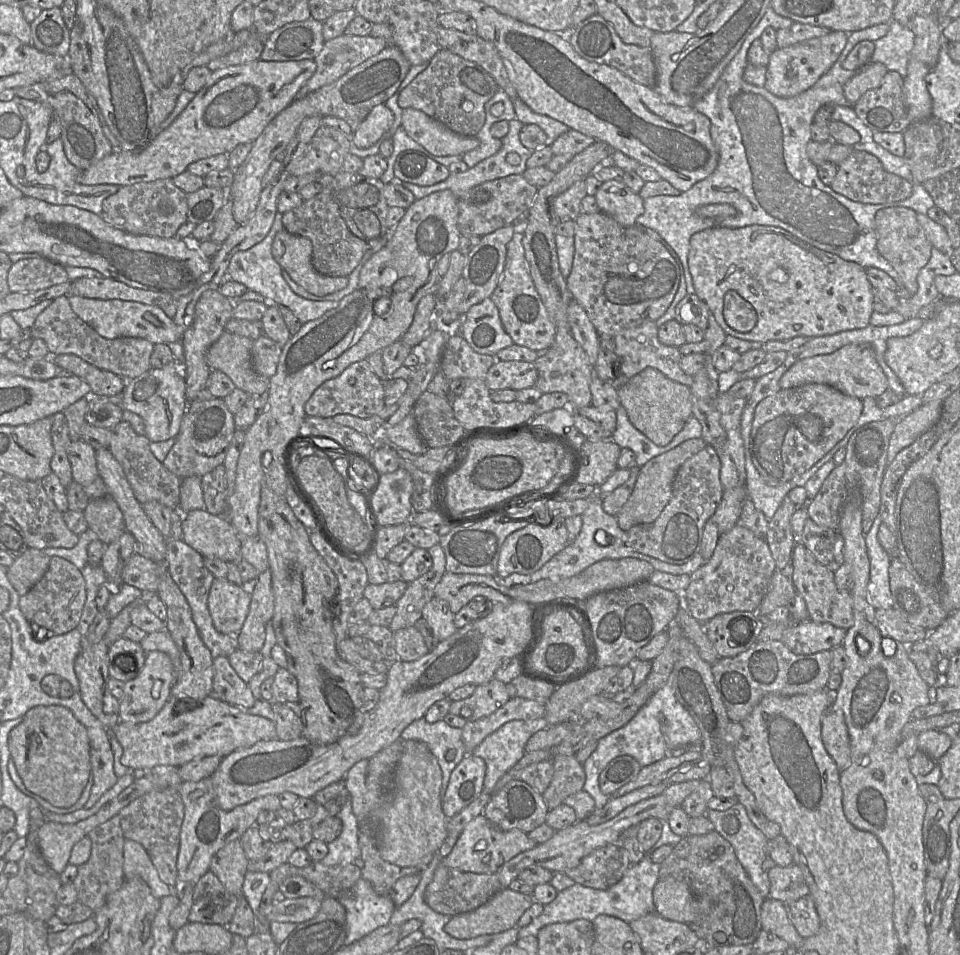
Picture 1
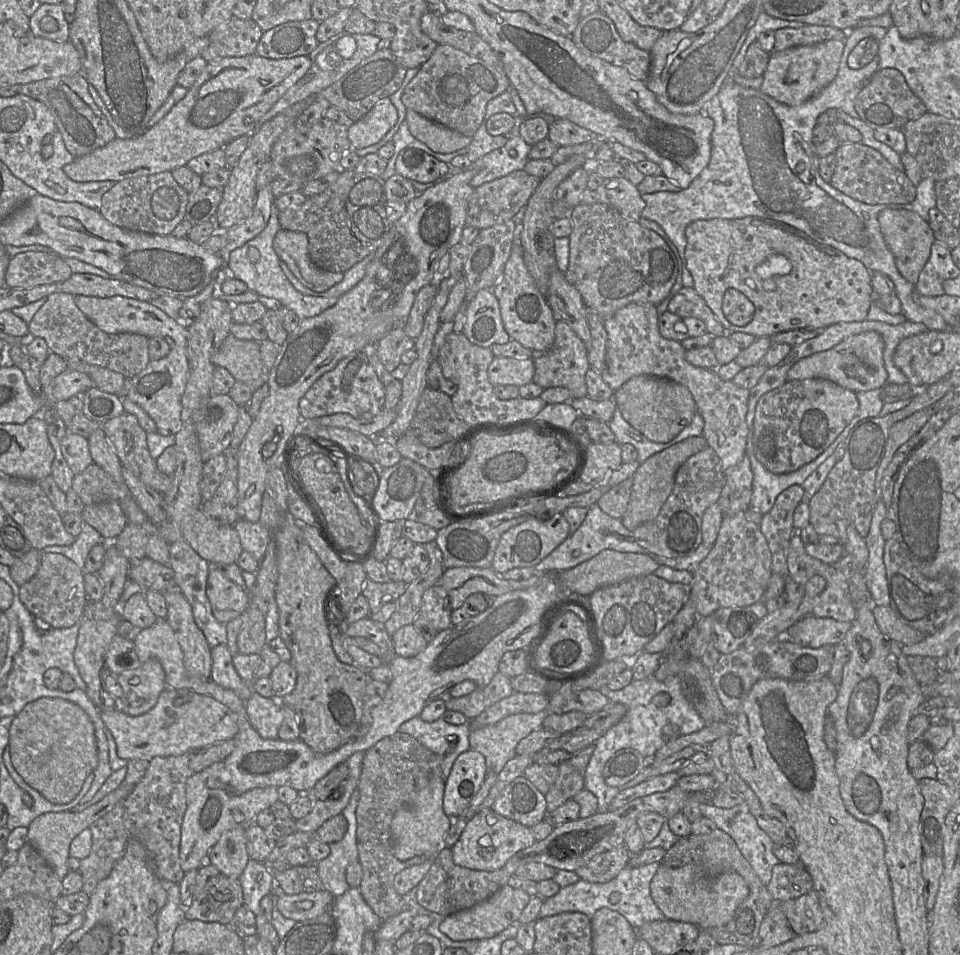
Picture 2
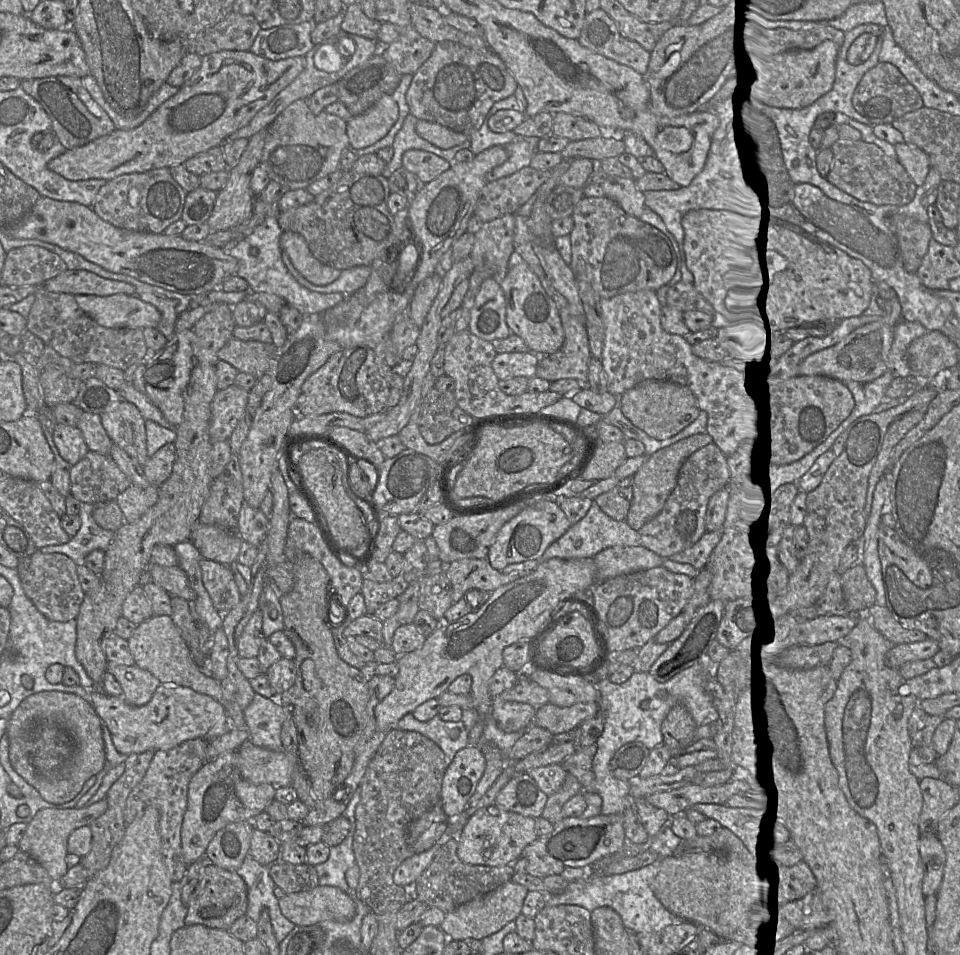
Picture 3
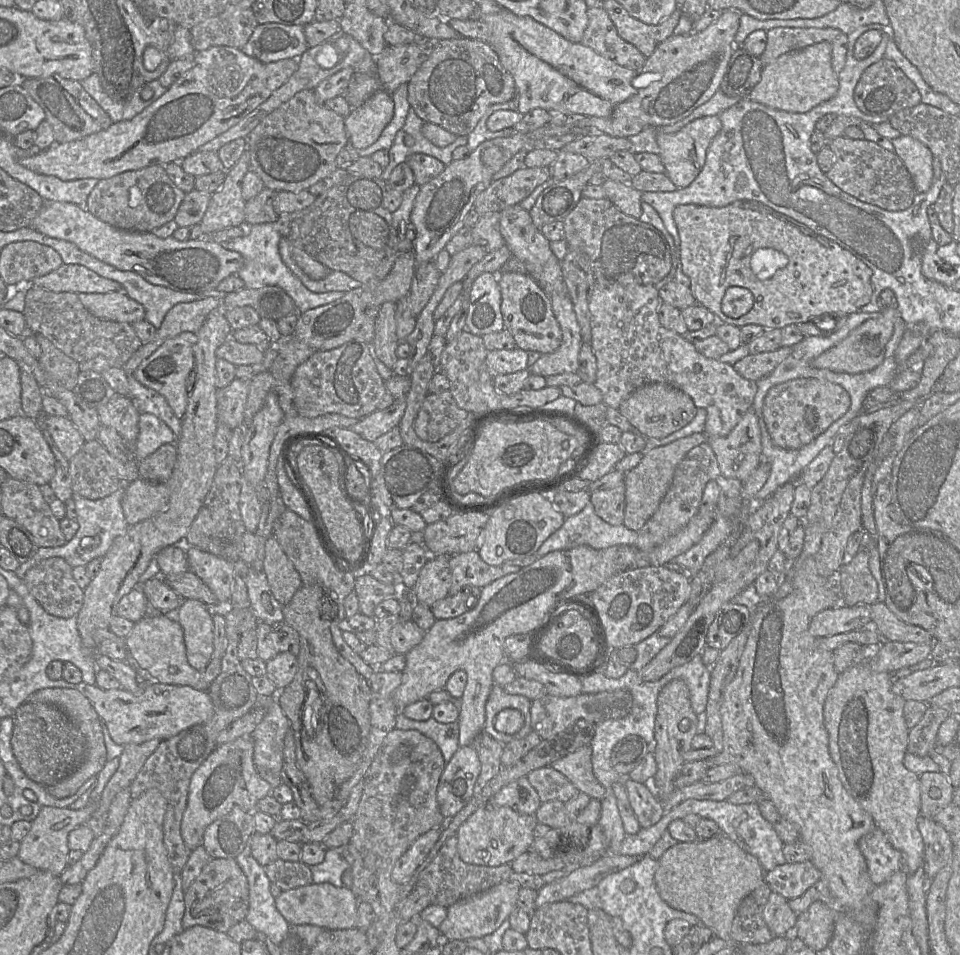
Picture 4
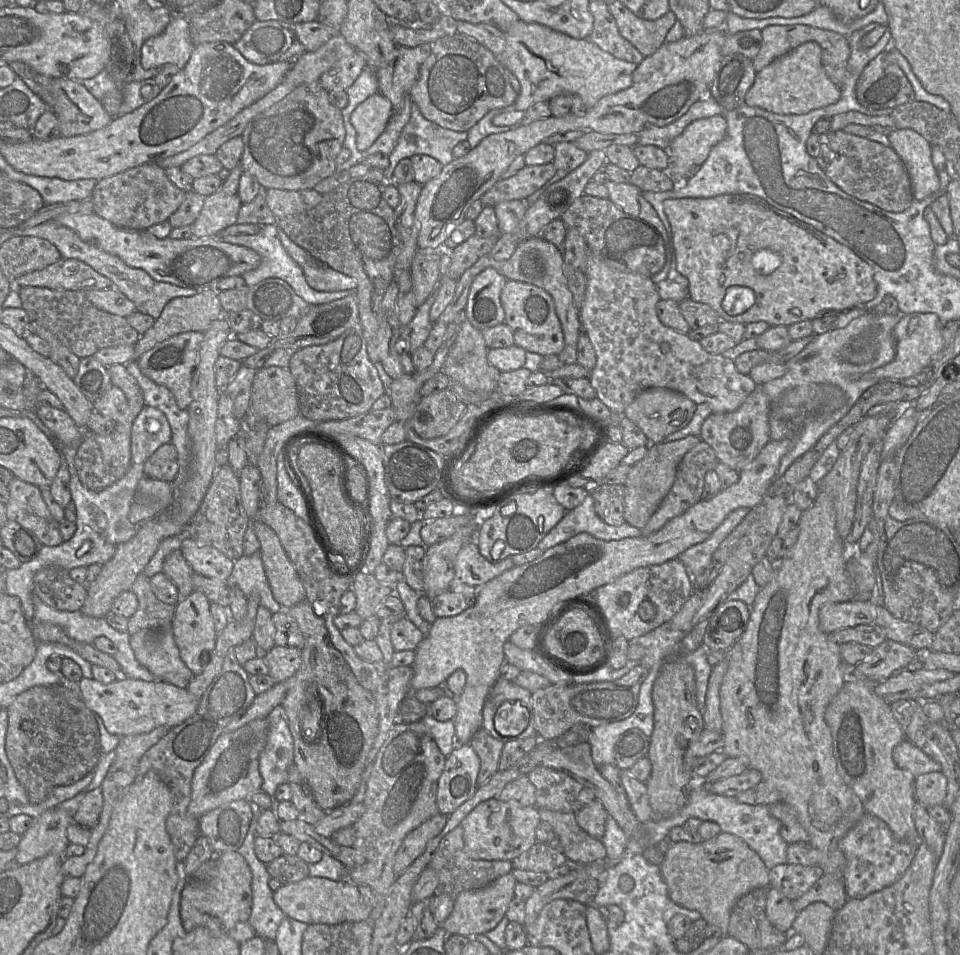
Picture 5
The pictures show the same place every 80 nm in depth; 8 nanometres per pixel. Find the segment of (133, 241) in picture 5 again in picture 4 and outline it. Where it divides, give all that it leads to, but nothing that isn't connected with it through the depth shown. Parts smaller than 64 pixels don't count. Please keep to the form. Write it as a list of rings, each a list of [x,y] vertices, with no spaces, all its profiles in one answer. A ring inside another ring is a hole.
[[[45,202],[29,226],[49,237],[69,241],[82,251],[119,270],[133,271],[151,284],[191,294],[216,292],[217,286],[224,279],[236,275],[244,265],[244,258],[241,254],[228,250],[223,245],[215,243],[209,238],[179,241],[174,237],[162,239],[152,232],[121,230],[95,217],[87,210],[86,206],[68,202]]]

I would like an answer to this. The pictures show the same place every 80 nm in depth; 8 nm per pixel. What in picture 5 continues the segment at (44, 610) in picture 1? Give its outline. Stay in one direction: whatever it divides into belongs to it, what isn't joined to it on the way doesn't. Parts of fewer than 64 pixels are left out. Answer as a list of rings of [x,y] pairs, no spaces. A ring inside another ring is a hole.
[[[54,565],[40,569],[33,578],[34,595],[55,610],[80,610],[87,596],[87,587],[71,579],[68,571]]]

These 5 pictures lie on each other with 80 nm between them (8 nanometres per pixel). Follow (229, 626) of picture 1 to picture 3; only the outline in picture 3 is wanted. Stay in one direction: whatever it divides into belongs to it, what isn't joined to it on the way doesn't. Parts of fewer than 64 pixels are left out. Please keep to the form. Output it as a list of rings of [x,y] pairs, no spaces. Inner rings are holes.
[[[203,558],[200,562],[202,580],[215,609],[224,614],[242,598],[229,566]]]

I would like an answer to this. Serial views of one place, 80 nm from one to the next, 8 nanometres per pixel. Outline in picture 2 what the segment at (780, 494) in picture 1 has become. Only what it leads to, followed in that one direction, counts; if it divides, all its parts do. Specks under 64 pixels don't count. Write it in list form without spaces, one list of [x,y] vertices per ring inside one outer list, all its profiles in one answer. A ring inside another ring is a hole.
[[[845,428],[834,442],[817,458],[796,471],[784,474],[774,474],[768,471],[756,459],[754,455],[753,439],[748,437],[746,455],[750,459],[753,472],[750,507],[761,512],[763,515],[768,513],[772,509],[780,493],[792,485],[802,485],[811,473],[834,453],[841,442],[845,441],[850,432],[851,428]]]

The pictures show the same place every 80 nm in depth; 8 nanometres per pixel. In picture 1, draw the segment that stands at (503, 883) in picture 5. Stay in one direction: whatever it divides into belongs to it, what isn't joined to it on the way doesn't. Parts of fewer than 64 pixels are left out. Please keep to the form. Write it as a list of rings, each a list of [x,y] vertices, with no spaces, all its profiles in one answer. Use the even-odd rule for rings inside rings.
[[[501,889],[477,909],[452,916],[445,931],[456,939],[471,939],[485,934],[499,934],[513,927],[533,904],[533,895]]]

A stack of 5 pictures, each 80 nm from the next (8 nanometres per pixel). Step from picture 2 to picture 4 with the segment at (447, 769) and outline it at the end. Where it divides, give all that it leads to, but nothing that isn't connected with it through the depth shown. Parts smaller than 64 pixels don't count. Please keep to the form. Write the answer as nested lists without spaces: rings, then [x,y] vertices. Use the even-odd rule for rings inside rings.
[[[402,712],[396,716],[395,727],[398,729],[415,729],[431,738],[439,747],[446,764],[460,748],[459,726],[457,722],[441,723],[431,716],[426,721],[407,718]]]

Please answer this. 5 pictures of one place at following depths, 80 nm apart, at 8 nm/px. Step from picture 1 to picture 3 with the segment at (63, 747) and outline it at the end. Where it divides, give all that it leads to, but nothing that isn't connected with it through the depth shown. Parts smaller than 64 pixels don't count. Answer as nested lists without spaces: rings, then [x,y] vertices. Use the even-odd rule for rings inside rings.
[[[54,690],[28,696],[13,712],[7,724],[9,758],[13,769],[34,787],[45,801],[63,804],[72,800],[80,792],[84,783],[92,776],[96,776],[105,764],[105,745],[100,721],[93,706],[74,693]],[[40,721],[56,723],[74,743],[74,750],[69,760],[50,774],[38,773],[31,763],[32,734],[29,729]]]

